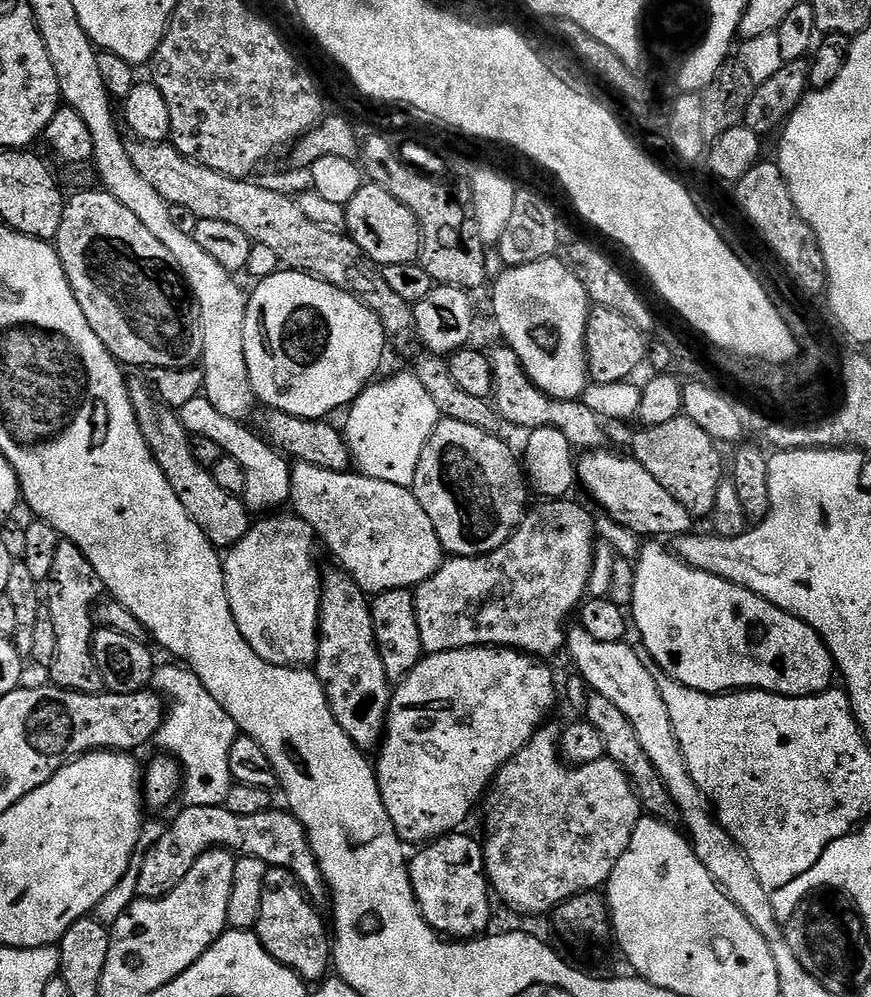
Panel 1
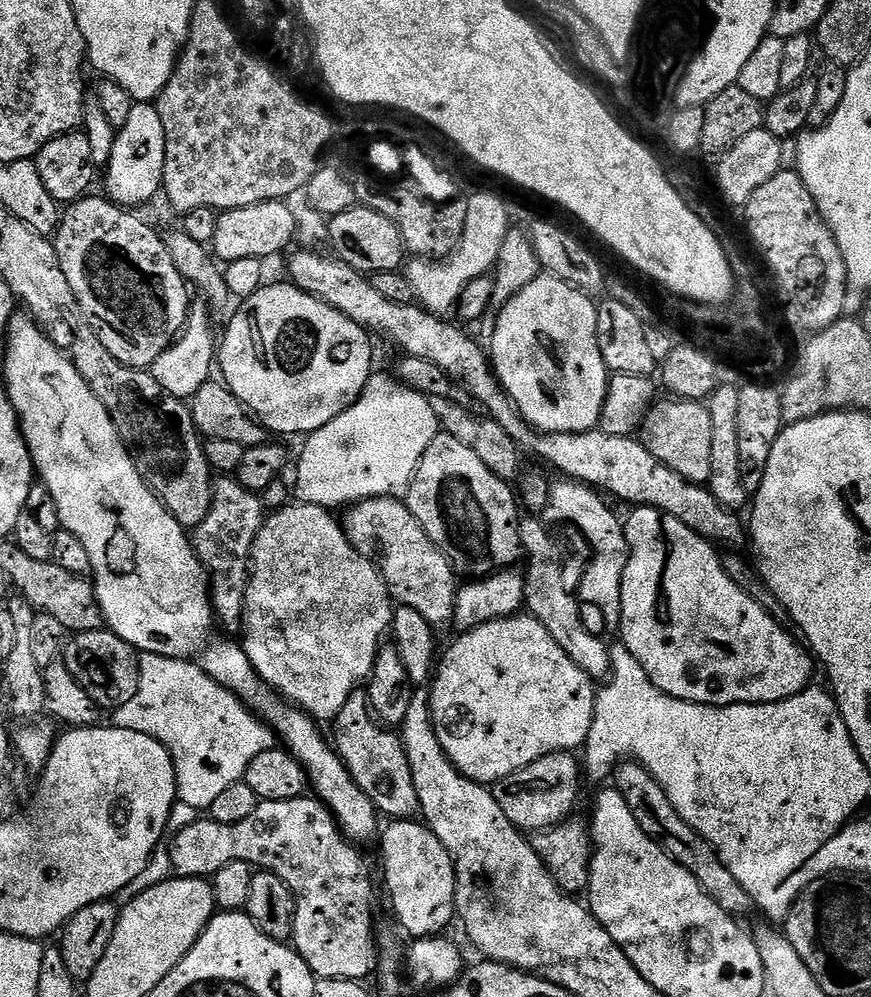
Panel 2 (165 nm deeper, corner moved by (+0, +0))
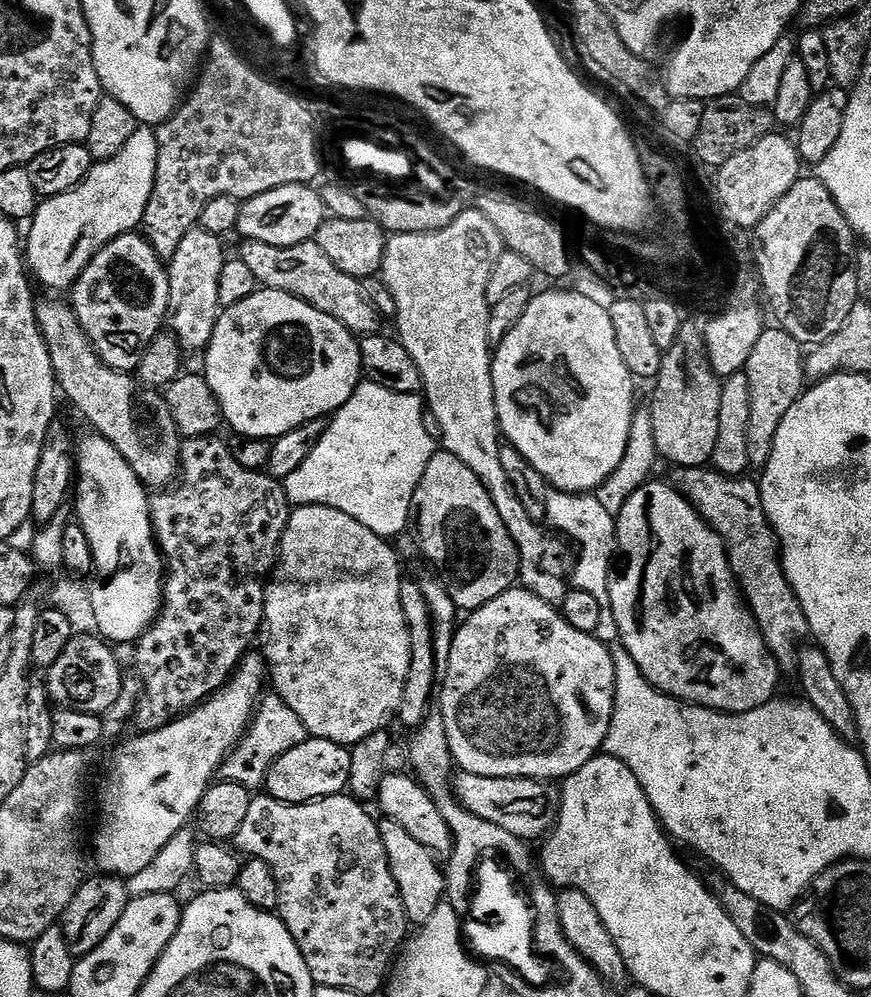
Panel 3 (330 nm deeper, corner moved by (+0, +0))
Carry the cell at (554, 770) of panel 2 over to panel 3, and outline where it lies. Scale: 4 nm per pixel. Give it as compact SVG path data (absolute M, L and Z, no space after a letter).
M459 771L453 777L453 795L472 814L494 823L525 842L539 841L556 827L556 820L560 816L561 789L555 783L518 779L510 774L502 777L468 772Z

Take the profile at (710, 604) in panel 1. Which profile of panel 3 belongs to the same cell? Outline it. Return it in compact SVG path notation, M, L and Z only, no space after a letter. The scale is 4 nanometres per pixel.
M656 478L634 490L630 500L616 517L616 555L610 578L610 606L614 606L614 622L618 622L620 631L619 643L634 658L638 670L652 685L675 700L683 700L686 704L697 704L699 708L713 708L716 712L749 712L758 706L768 704L777 695L776 687L780 684L782 669L772 652L764 644L760 628L752 616L752 609L745 604L740 588L732 576L732 567L728 565L728 555L724 552L724 543L716 531L703 520L692 508L682 493L671 483L663 484Z

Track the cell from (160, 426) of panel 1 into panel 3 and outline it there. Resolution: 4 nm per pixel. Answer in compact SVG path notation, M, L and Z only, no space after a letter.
M52 298L56 300L43 300L41 299L36 305L36 321L40 327L40 333L42 338L46 342L46 350L50 350L50 362L54 366L54 374L56 375L56 382L59 391L93 424L95 431L101 436L105 436L108 441L113 444L113 446L118 450L118 454L122 454L122 458L126 458L126 462L130 462L130 470L134 470L134 474L138 474L138 478L142 481L145 488L149 490L164 490L169 487L179 477L180 474L180 445L182 443L182 437L178 426L174 426L174 418L170 414L170 406L168 405L167 399L157 389L149 388L146 384L141 384L139 379L135 375L129 374L127 372L119 372L114 370L110 366L106 366L104 361L100 359L100 355L96 353L95 348L93 348L92 343L88 340L88 335L82 330L82 326L78 322L76 317L76 312L72 308L71 303L65 302L64 304L60 301L60 298Z

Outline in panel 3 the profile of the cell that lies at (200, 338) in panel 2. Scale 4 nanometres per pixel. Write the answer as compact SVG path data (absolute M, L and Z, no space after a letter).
M191 228L186 238L178 242L178 250L167 265L170 278L167 323L170 325L171 335L175 336L181 349L189 353L203 353L210 338L214 338L214 326L222 311L218 302L218 278L222 278L222 266L226 259L224 244L221 237L210 234L205 228Z

